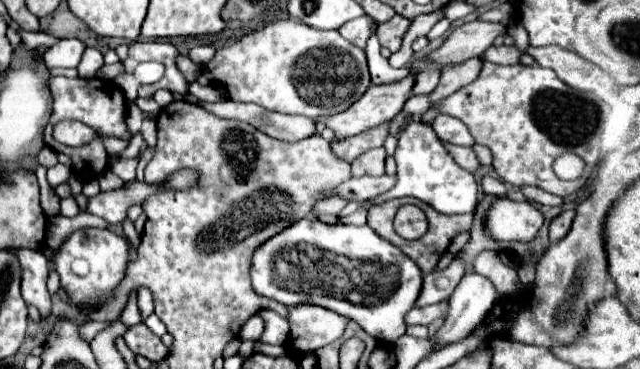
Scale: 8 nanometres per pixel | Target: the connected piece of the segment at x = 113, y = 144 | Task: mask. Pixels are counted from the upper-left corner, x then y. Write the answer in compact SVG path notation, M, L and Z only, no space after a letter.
M102 137L102 141L104 141L104 147L110 157L120 157L124 153L124 149L128 147L128 141L122 141L118 137Z

